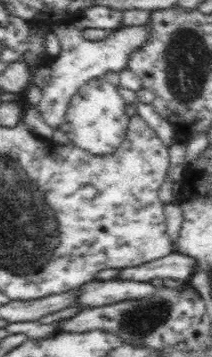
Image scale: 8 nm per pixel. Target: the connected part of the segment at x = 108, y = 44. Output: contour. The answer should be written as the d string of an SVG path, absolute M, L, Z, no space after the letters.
M72 23L53 24L51 31L58 37L61 51L57 57L51 58L51 74L42 88L42 97L37 109L44 122L53 129L59 128L62 124L70 100L84 84L87 84L86 82L98 76L102 77L108 72L117 74L120 70L128 68L128 56L134 50L142 48L151 34L146 25L132 26L118 29L106 38L89 41L81 36L81 30L75 28Z

